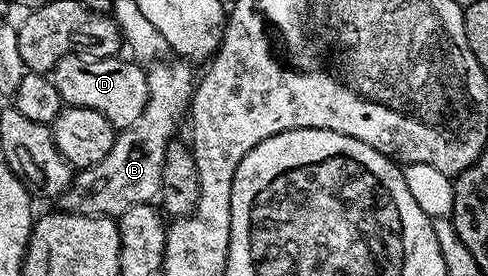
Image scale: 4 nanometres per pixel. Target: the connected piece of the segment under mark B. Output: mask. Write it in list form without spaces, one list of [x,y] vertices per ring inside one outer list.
[[[184,60],[157,61],[147,67],[148,99],[142,116],[133,126],[117,133],[114,144],[98,164],[83,167],[73,177],[66,192],[58,199],[59,209],[66,214],[82,216],[119,216],[134,204],[149,204],[160,193],[162,160],[166,148],[177,137],[176,121],[185,117],[194,89],[193,67]]]

